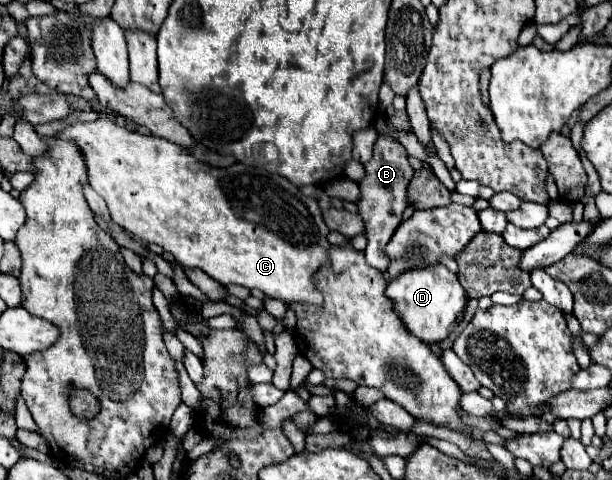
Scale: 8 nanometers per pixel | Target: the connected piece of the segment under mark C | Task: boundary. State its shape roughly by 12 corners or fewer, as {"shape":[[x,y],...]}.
{"shape":[[108,119],[76,123],[112,221],[220,285],[322,307],[316,199]]}

